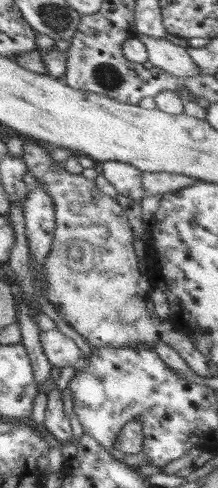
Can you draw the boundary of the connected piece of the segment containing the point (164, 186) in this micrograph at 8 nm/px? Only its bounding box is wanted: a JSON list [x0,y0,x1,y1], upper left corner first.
[140,171,194,197]

